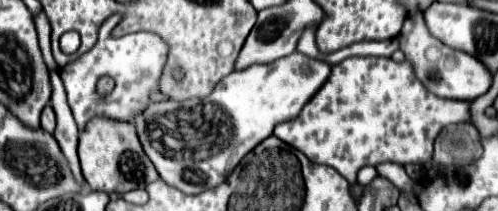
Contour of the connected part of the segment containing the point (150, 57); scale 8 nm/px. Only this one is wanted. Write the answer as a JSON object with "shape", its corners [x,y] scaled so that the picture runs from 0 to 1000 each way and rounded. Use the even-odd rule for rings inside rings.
{"shape":[[[199,156],[199,194],[187,232],[167,251],[159,280],[131,308],[127,336],[127,393],[139,469],[139,507],[147,526],[147,555],[155,573],[159,621],[171,611],[175,564],[191,555],[215,555],[227,573],[255,573],[267,583],[275,545],[283,545],[295,498],[303,488],[303,441],[319,431],[319,374],[327,346],[327,318],[335,299],[339,213],[315,166],[315,156],[263,156],[247,166],[239,185],[227,185],[219,166]],[[219,355],[231,374],[231,422],[215,460],[195,460],[191,403],[199,365]]]}

